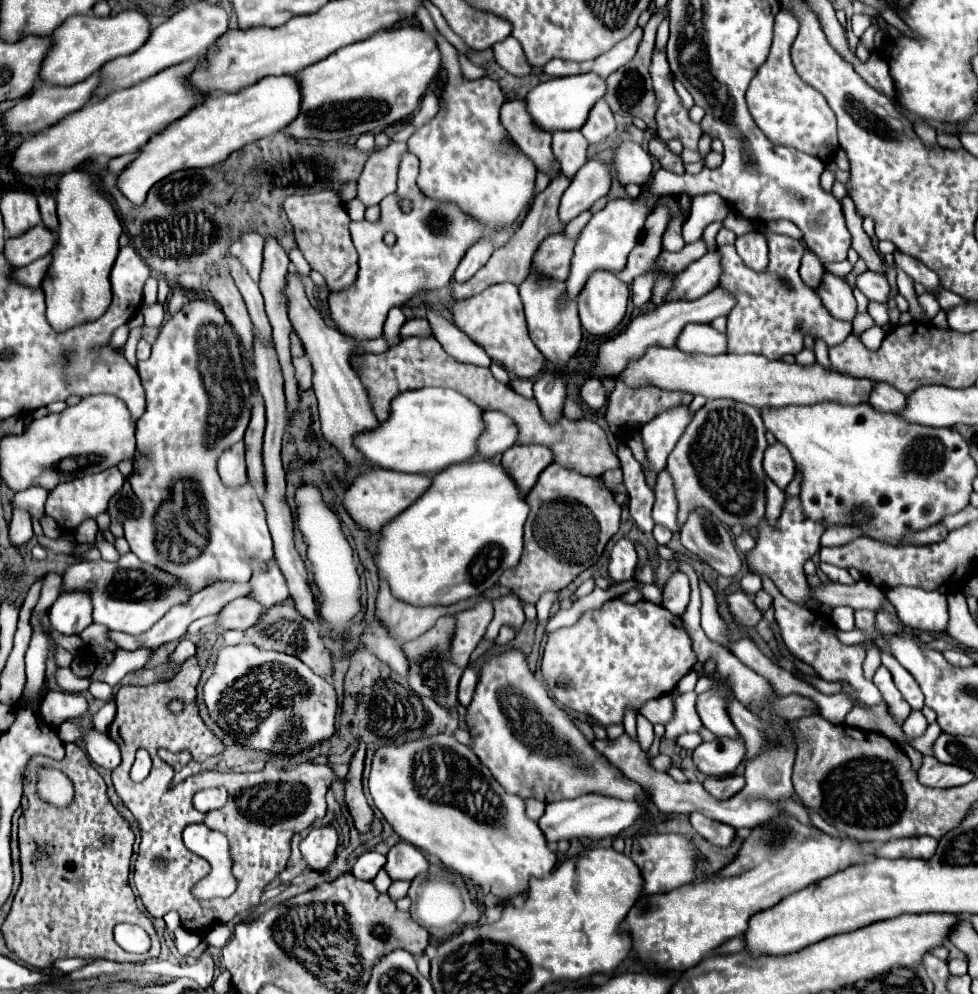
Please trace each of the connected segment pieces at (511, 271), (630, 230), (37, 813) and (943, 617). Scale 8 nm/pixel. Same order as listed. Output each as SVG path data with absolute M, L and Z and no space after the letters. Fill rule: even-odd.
M559 174L541 194L537 194L533 206L531 206L531 212L527 214L525 222L521 224L521 228L515 232L515 236L509 240L509 244L505 244L505 248L499 248L493 252L493 256L489 258L489 262L471 278L467 280L465 284L459 284L459 282L451 282L451 296L455 300L463 300L463 298L469 298L469 296L475 296L479 292L483 292L487 286L491 284L499 284L499 282L513 282L515 286L521 284L521 280L525 280L525 276L529 274L531 270L531 256L533 252L537 250L537 246L551 234L557 234L563 230L559 218L557 218L557 206L559 206L559 200L565 192L565 188L569 186L569 178L565 180L563 174Z
M613 200L607 202L603 210L593 214L589 224L583 228L583 232L577 238L573 260L571 260L571 272L567 278L567 300L575 300L581 294L581 288L589 280L589 276L597 270L611 270L617 274L619 270L625 268L627 256L633 250L633 246L639 240L641 228L645 224L645 218L649 214L649 208L645 202L639 200Z
M65 744L65 750L67 754L63 760L33 756L25 768L25 800L23 814L19 818L23 880L3 924L5 942L9 950L35 968L49 968L57 960L75 956L101 956L115 962L157 958L161 942L155 926L145 914L141 914L141 910L137 910L133 890L127 884L135 834L121 814L113 810L113 804L105 792L105 782L91 766L87 754L77 744ZM41 764L59 768L73 780L75 800L71 808L47 806L37 796L35 768ZM103 832L113 834L113 846L103 844ZM119 922L143 926L153 940L151 950L145 954L125 952L113 938L113 928Z
M889 588L887 590L889 602L895 606L899 620L917 630L927 630L927 632L943 632L947 626L947 600L945 594L941 592L925 592L921 588Z

